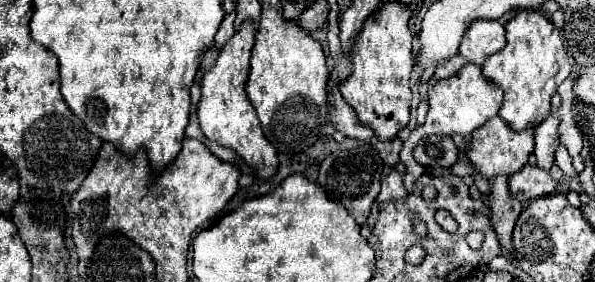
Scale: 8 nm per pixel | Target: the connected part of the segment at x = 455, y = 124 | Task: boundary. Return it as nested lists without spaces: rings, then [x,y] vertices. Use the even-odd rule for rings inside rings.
[[[466,62],[464,68],[458,70],[454,76],[438,80],[430,88],[430,92],[428,92],[428,106],[430,106],[430,110],[428,110],[426,124],[412,130],[408,139],[403,143],[399,155],[408,172],[404,176],[404,186],[408,194],[414,191],[417,179],[424,174],[424,167],[417,163],[413,157],[413,150],[418,145],[418,142],[425,136],[428,136],[428,134],[446,134],[446,136],[450,136],[450,134],[472,134],[490,116],[498,114],[498,110],[502,106],[502,94],[504,92],[494,82],[484,78],[480,66],[470,64],[470,62]]]

